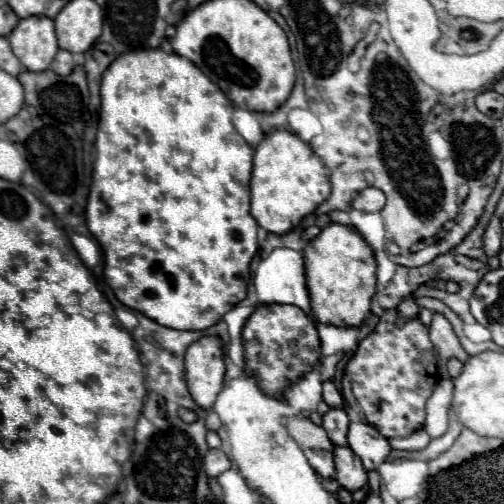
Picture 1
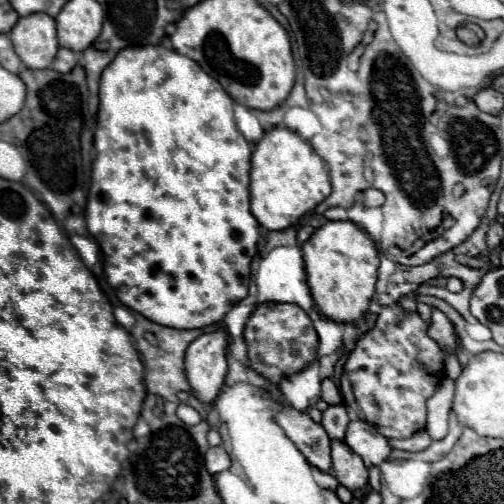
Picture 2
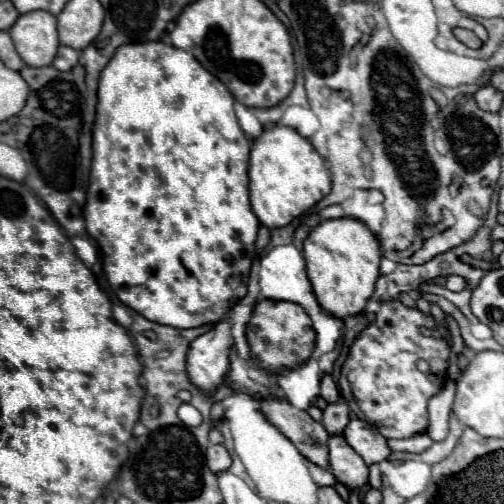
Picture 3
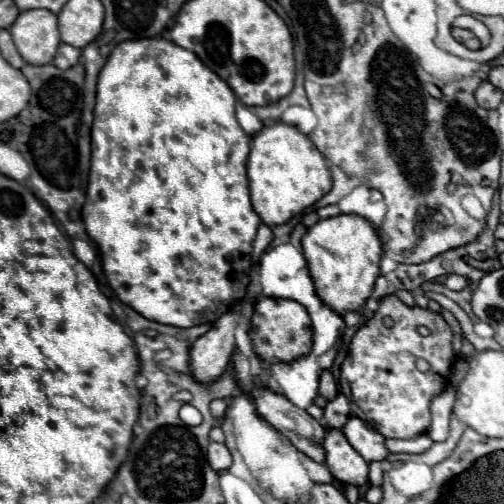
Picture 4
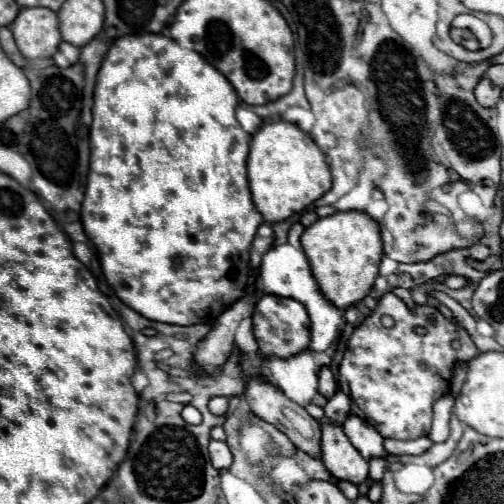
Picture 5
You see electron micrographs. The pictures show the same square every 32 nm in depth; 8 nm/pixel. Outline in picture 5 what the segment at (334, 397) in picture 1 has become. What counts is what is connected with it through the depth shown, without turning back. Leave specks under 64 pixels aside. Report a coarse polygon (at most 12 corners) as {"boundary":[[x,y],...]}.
{"boundary":[[330,368],[318,374],[318,392],[324,398],[336,394]]}

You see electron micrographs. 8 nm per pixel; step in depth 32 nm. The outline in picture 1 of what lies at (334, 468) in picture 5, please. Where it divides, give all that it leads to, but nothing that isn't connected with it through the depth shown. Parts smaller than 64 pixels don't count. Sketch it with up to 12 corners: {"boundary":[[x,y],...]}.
{"boundary":[[334,448],[336,480],[360,490],[368,474],[350,448]]}

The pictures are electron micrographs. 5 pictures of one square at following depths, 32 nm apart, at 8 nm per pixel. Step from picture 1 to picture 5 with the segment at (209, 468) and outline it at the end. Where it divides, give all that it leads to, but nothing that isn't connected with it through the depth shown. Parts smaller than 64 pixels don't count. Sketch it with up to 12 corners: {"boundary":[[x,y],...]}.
{"boundary":[[212,440],[212,466],[216,470],[230,468],[232,454],[226,442]]}

